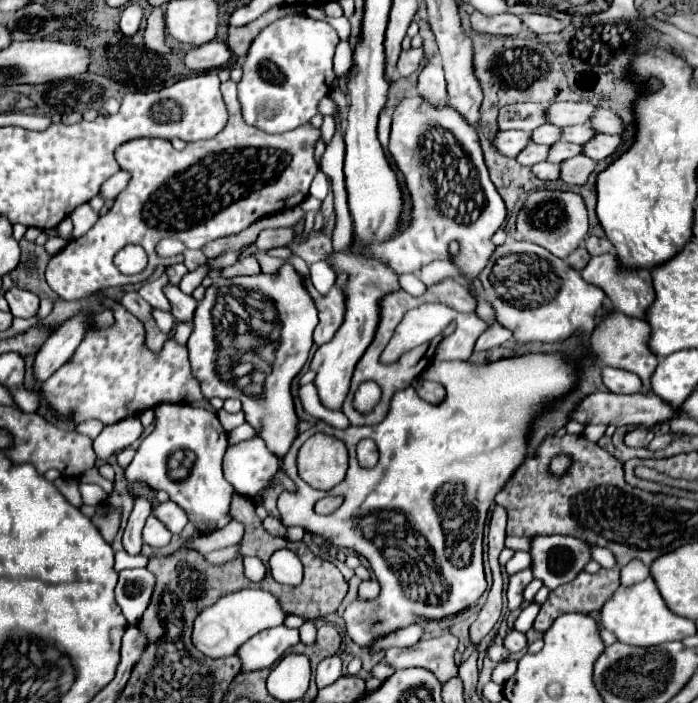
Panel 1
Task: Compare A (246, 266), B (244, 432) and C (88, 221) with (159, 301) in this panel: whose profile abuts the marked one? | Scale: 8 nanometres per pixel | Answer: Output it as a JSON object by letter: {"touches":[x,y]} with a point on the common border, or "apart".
{"A":"apart","B":"apart","C":"apart"}

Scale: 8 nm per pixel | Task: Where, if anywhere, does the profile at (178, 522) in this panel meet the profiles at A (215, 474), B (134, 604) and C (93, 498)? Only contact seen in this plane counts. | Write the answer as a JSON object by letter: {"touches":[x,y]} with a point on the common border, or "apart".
{"A":{"touches":[180,507]},"B":"apart","C":"apart"}

